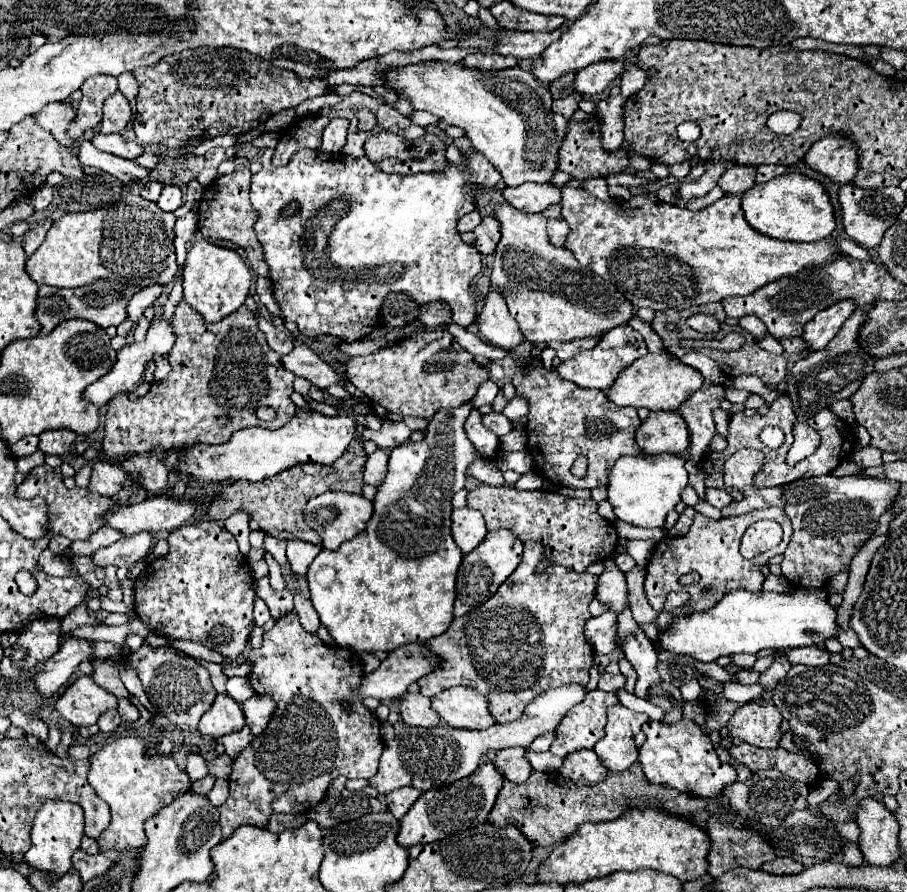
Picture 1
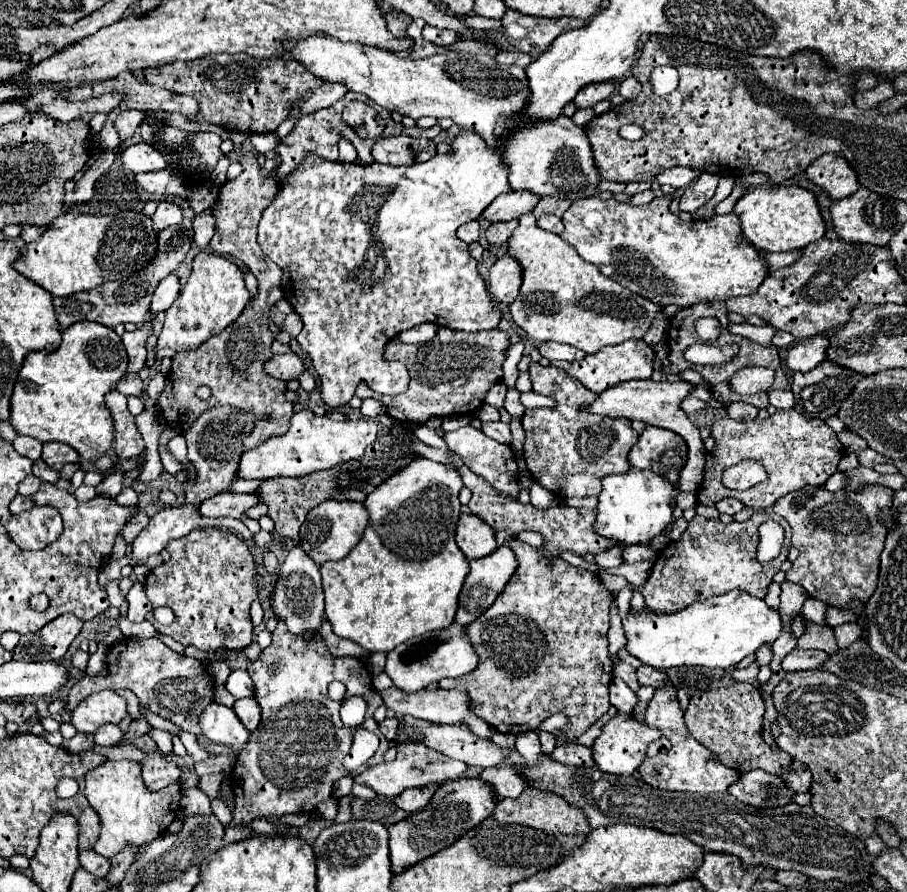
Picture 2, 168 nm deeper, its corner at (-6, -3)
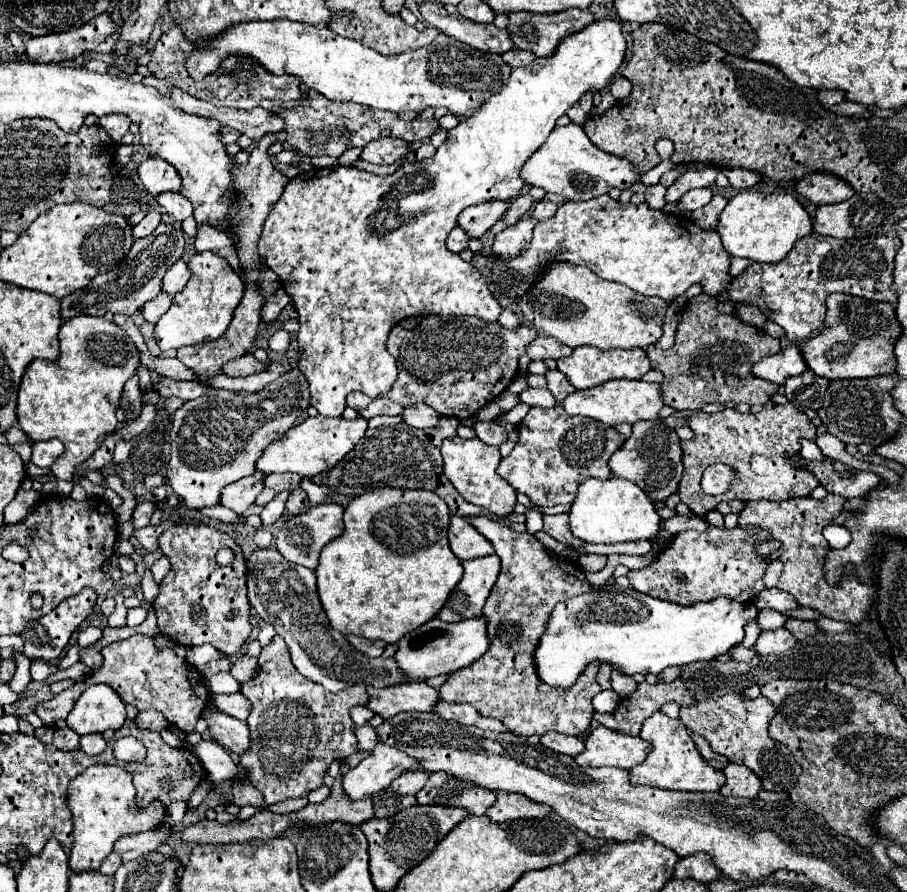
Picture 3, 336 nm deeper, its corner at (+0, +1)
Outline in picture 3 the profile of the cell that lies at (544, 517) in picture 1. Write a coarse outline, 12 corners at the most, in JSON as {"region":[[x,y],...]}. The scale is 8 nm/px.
{"region":[[543,515],[545,533],[571,547],[585,545],[569,531],[569,515]]}

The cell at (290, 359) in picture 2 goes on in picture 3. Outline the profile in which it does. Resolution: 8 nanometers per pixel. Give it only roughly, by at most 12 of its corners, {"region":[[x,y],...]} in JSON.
{"region":[[253,355],[225,363],[221,373],[229,377],[247,377],[263,371],[267,365]]}

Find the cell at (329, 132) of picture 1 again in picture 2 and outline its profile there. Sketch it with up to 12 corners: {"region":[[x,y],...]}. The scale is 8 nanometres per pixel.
{"region":[[339,139],[339,161],[357,159],[353,143]]}

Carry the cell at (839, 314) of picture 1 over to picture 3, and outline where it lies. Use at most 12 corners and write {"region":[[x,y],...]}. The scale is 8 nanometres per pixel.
{"region":[[799,347],[781,349],[753,365],[753,375],[783,385],[807,371]]}

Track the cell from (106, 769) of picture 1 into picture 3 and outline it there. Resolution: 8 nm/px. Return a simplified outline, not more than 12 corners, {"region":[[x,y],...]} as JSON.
{"region":[[91,765],[69,781],[69,867],[97,871],[119,837],[155,829],[131,775]]}

